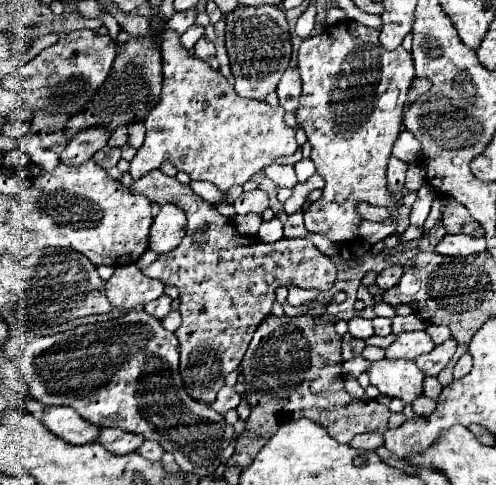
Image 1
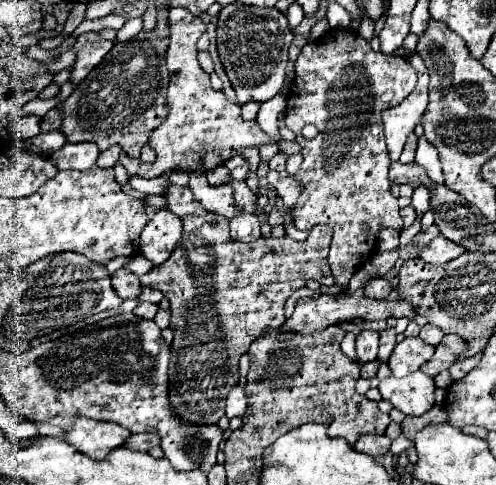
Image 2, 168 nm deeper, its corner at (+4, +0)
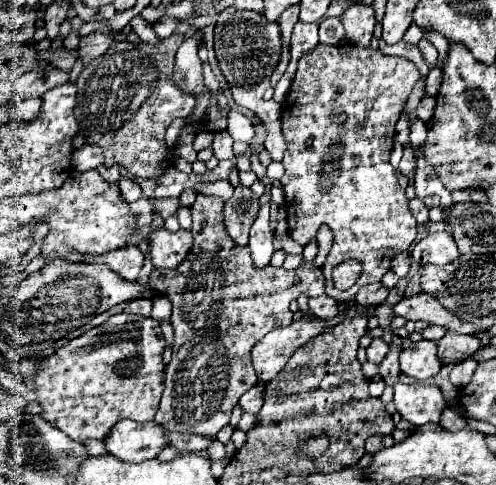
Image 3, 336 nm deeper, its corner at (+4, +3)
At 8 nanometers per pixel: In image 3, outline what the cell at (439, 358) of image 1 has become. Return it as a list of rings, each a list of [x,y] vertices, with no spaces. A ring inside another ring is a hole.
[[[446,332],[442,340],[438,340],[438,356],[442,364],[452,364],[470,358],[478,352],[480,340],[476,336],[466,336],[458,332]]]

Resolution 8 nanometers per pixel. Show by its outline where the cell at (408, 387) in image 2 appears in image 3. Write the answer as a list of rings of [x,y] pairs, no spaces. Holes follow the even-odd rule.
[[[394,384],[396,412],[412,426],[428,422],[440,422],[440,414],[446,408],[446,400],[436,386],[426,384]]]

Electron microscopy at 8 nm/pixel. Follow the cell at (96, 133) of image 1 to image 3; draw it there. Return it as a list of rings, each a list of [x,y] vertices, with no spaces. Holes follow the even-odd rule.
[[[86,144],[82,148],[76,148],[72,152],[72,168],[86,172],[86,170],[94,170],[96,166],[100,166],[104,162],[102,150],[94,144]]]

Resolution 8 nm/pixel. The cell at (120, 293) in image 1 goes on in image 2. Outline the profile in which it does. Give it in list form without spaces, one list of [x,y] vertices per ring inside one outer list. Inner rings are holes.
[[[120,268],[111,276],[111,283],[122,299],[136,299],[140,295],[140,289],[142,289],[138,277],[125,268]]]

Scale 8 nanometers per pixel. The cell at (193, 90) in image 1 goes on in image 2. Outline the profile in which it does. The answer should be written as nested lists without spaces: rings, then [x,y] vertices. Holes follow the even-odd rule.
[[[172,7],[170,9],[170,47],[166,53],[168,71],[170,71],[170,87],[168,87],[170,115],[166,117],[162,127],[152,131],[150,147],[156,151],[158,159],[154,163],[142,163],[140,165],[138,175],[144,179],[160,177],[168,169],[180,169],[180,171],[188,171],[188,173],[192,173],[192,171],[206,173],[206,171],[216,169],[218,165],[224,165],[230,157],[240,155],[246,147],[260,147],[260,145],[274,141],[260,129],[260,125],[256,121],[244,121],[240,115],[240,107],[230,103],[222,91],[212,89],[210,75],[202,71],[202,67],[198,65],[198,59],[196,59],[196,53],[198,53],[196,43],[204,31],[206,31],[204,21],[196,15],[192,15],[188,9],[184,9],[184,7]]]

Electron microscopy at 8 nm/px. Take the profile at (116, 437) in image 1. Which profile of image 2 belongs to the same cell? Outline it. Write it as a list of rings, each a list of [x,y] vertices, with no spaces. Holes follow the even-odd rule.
[[[138,433],[138,435],[132,435],[126,443],[126,447],[134,451],[150,451],[150,447],[156,447],[156,445],[160,445],[158,433]]]

